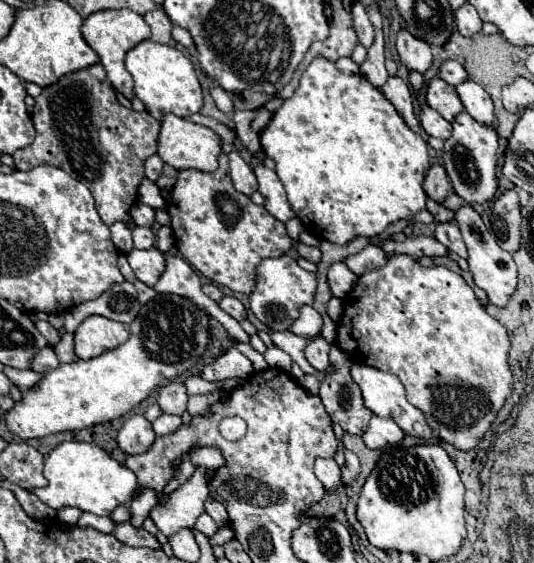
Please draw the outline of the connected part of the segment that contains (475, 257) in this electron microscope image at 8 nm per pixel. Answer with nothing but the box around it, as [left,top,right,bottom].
[456,206,518,308]

